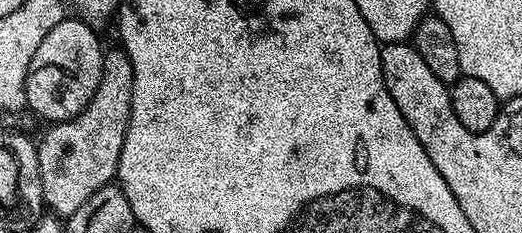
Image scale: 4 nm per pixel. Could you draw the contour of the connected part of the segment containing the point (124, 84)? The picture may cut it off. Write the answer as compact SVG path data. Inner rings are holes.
M122 46L104 50L101 81L97 93L77 113L64 123L52 123L43 140L38 140L39 184L43 190L42 202L52 207L54 214L66 217L77 213L97 189L108 186L116 178L121 149L131 116L133 101L133 65Z

